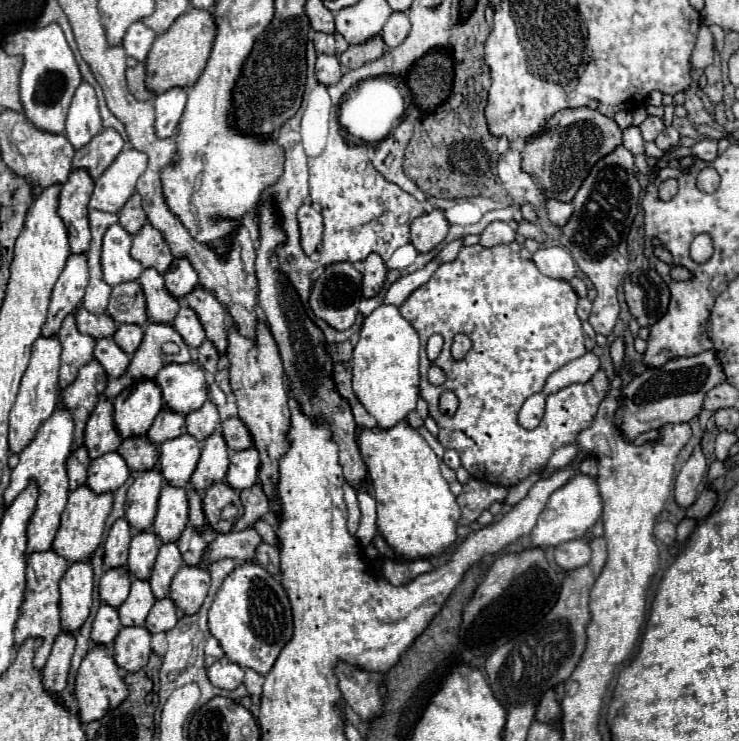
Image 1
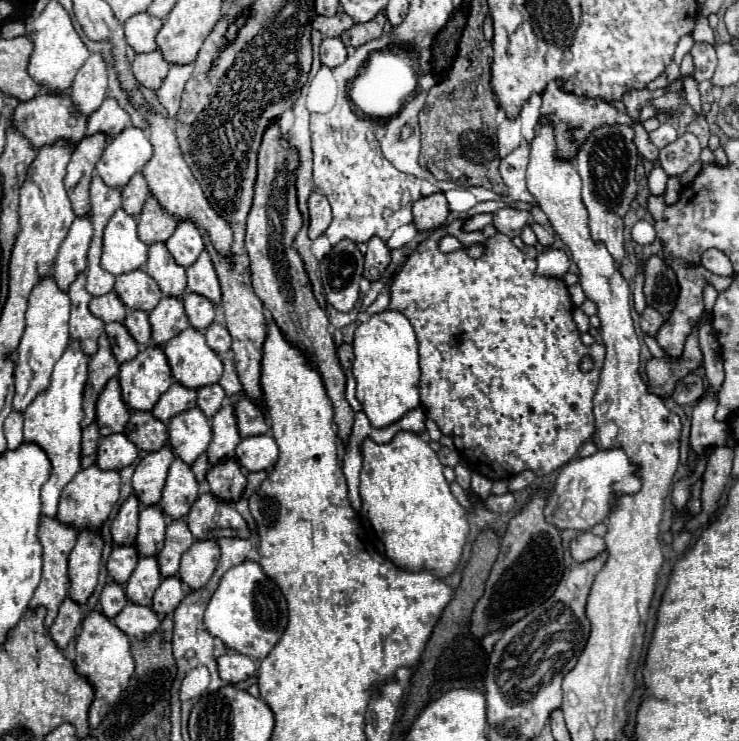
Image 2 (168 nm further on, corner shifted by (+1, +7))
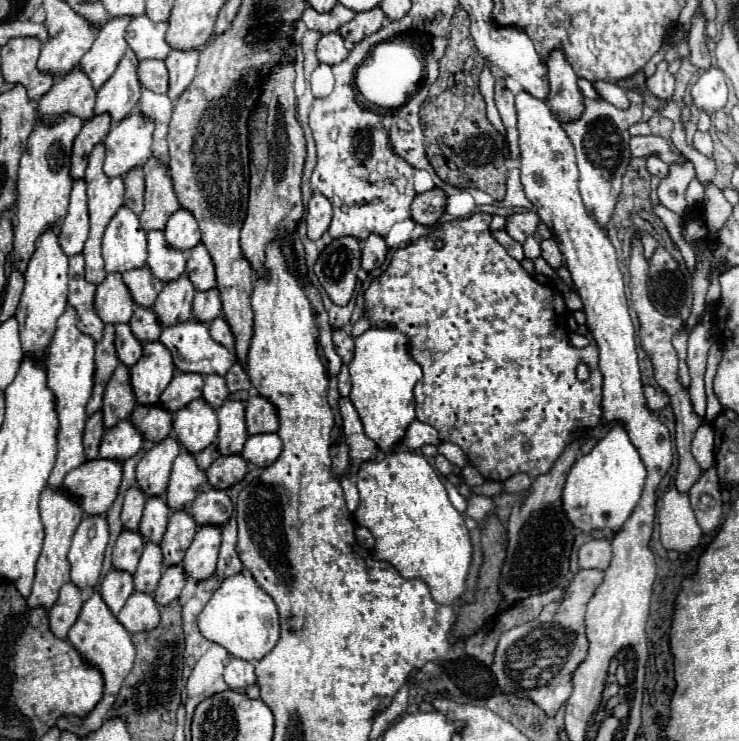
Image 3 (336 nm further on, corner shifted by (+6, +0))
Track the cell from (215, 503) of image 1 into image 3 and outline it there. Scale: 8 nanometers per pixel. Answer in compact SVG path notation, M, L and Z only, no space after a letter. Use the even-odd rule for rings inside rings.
M219 455L207 469L209 483L217 489L227 489L239 483L247 473L247 461L241 455Z

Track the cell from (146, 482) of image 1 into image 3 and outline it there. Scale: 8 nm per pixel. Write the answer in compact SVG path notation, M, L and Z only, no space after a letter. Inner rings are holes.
M165 437L161 443L155 443L137 465L137 483L147 497L165 495L171 465L181 453L181 443L175 437Z

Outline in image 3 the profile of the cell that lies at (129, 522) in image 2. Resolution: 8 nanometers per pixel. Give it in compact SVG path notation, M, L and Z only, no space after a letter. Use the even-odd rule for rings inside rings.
M131 487L125 493L125 503L123 503L123 511L121 511L121 521L125 529L137 531L139 529L139 521L143 515L143 505L145 505L145 493L139 487Z

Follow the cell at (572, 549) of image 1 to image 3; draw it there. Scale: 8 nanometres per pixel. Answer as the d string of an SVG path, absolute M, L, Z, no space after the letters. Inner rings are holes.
M593 539L579 549L581 569L601 569L605 571L611 563L611 543L607 539Z

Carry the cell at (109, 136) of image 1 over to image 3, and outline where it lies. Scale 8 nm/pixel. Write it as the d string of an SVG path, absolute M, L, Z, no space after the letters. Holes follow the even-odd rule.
M127 49L115 73L97 91L97 105L95 105L97 115L109 113L113 117L113 123L117 123L135 111L137 101L141 97L137 65L139 65L139 59L131 49Z

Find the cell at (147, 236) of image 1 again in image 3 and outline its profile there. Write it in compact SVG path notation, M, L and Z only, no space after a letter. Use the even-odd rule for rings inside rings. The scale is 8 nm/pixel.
M151 157L143 165L143 171L145 171L145 209L139 215L141 227L145 231L151 229L163 231L169 215L175 213L181 205L173 191L169 169L161 159Z

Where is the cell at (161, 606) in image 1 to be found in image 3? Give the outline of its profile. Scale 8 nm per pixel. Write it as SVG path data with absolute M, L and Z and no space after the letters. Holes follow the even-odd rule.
M181 565L167 567L159 585L157 585L155 601L159 605L169 605L173 599L177 599L181 595L181 589L183 589L185 581L187 581L187 575L185 575L185 569Z

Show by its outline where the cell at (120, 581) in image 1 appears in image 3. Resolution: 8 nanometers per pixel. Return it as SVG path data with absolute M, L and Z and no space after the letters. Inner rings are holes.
M123 529L113 547L113 567L133 573L137 569L143 547L145 547L145 539L139 531Z

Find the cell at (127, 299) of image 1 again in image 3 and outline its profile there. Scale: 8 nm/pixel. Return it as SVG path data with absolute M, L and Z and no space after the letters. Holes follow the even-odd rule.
M139 267L139 269L133 269L133 271L125 271L123 273L123 281L127 283L129 291L131 291L131 297L137 305L143 305L143 307L153 307L159 291L163 289L163 281L159 281L151 271L149 267Z

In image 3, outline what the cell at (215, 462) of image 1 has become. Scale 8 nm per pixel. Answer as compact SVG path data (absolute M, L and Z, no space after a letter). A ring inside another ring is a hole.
M229 399L225 401L219 411L219 435L217 447L221 455L241 453L247 441L247 427L245 427L245 403Z

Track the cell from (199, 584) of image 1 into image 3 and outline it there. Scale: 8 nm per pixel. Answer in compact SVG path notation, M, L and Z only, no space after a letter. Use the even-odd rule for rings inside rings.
M201 525L195 533L191 547L185 553L185 559L183 559L185 573L197 581L211 577L217 565L219 545L221 545L221 527Z

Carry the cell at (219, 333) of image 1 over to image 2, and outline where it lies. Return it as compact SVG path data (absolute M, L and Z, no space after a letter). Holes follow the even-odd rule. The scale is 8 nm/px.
M206 250L198 256L198 260L192 266L186 268L186 276L188 276L190 292L198 292L200 296L206 296L216 306L220 304L220 284Z

